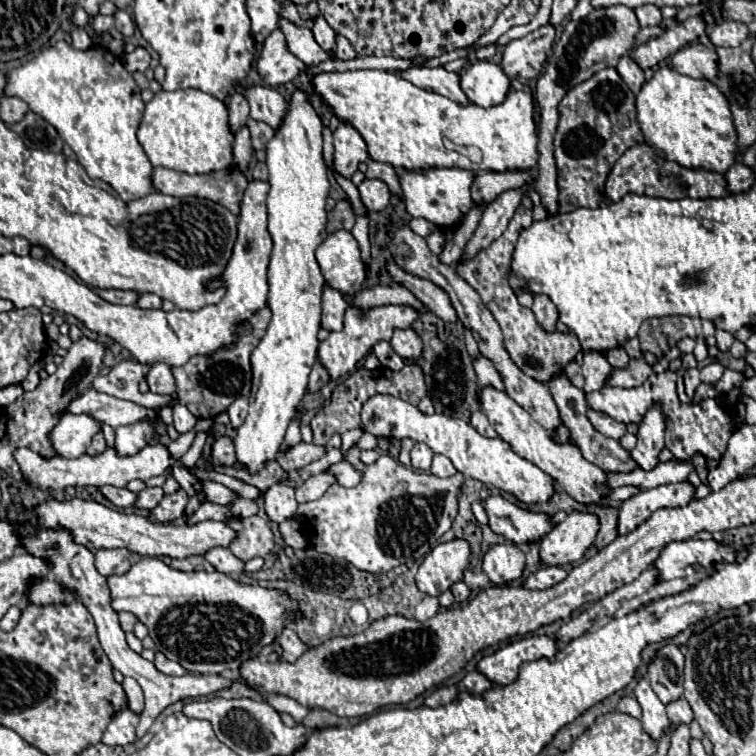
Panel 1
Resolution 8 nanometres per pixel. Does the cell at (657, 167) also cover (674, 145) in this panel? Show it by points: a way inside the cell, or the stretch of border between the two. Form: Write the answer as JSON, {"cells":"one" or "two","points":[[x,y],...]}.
{"cells":"two","points":[[644,141],[666,161],[679,163],[688,169],[724,174]]}

